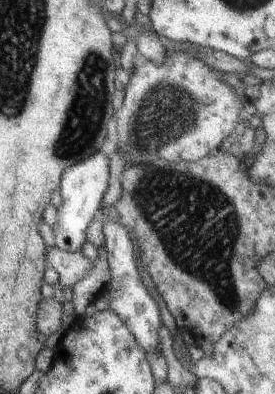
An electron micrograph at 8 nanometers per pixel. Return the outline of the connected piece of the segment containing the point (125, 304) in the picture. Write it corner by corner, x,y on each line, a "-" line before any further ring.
104,220
105,243
103,247
108,252
108,264
112,273
111,285
109,285
112,300
109,309
113,310
118,316
121,316
129,331
134,333
141,347
147,352
153,350
156,354
161,354
157,344
159,335
157,332
162,325
161,315
159,314
159,305
145,288
143,280
140,279
133,254
132,241
130,240
130,231
118,221

